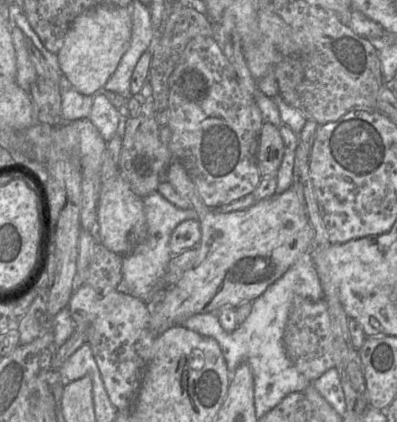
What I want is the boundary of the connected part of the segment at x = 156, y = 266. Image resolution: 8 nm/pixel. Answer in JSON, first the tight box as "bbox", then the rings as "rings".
{"bbox":[117,191,197,305],"rings":[[[154,191],[144,197],[144,210],[146,216],[145,238],[131,253],[123,256],[122,280],[117,290],[139,298],[148,305],[151,305],[164,290],[160,287],[160,284],[168,263],[173,256],[169,248],[173,230],[185,220],[197,219],[197,214],[192,208],[180,209],[176,207],[158,191]]]}

